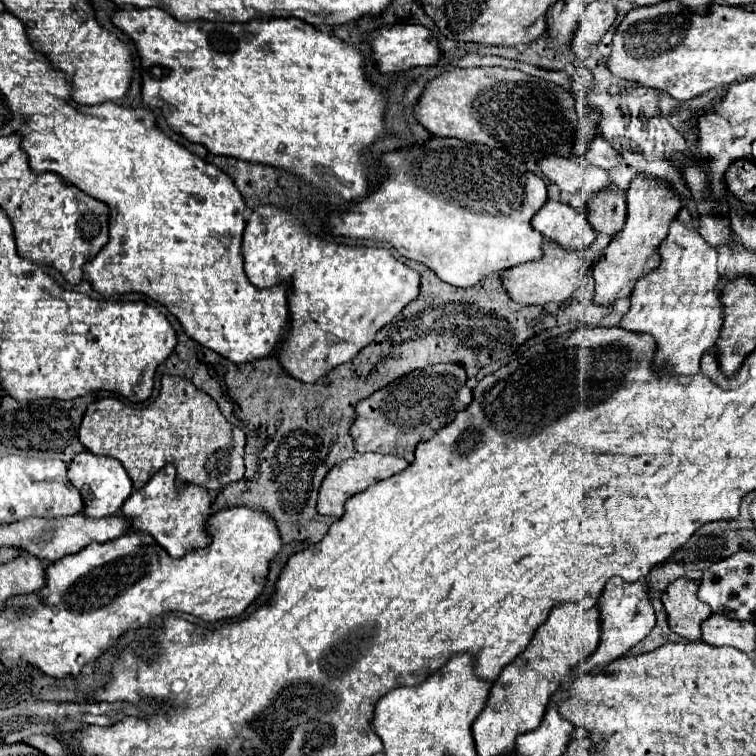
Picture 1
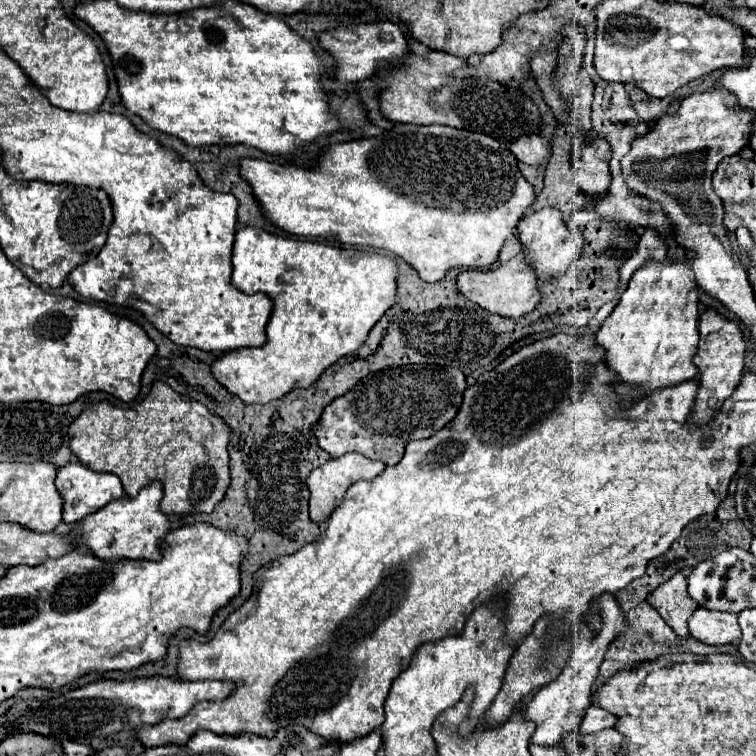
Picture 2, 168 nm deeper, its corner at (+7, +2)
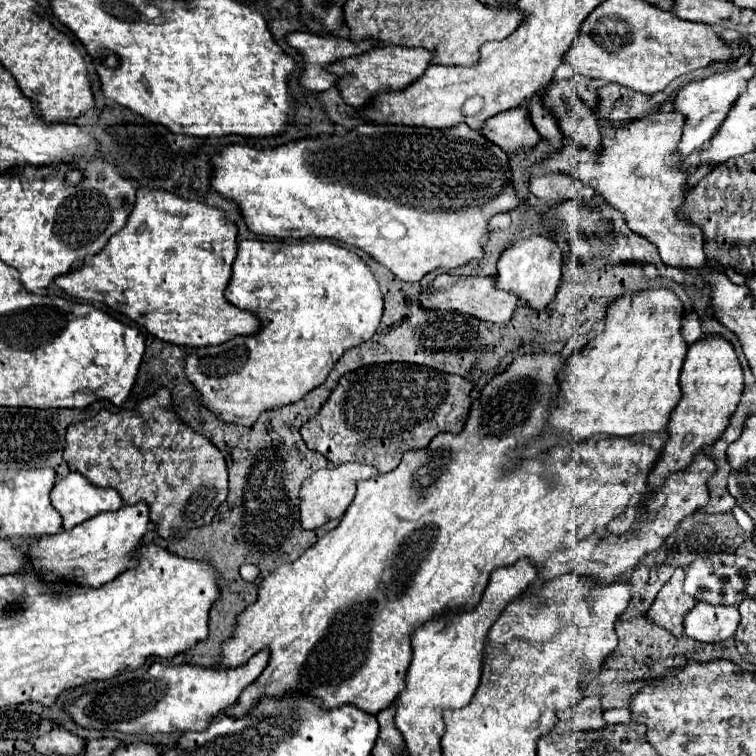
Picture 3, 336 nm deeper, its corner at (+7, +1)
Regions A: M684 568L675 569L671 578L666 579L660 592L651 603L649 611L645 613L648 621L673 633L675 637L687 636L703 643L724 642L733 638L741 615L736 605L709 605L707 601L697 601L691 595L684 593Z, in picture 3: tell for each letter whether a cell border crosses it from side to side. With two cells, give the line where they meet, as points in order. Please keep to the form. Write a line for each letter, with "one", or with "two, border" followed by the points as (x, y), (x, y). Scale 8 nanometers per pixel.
A: two, border (697, 601), (683, 615), (682, 624), (685, 635)

